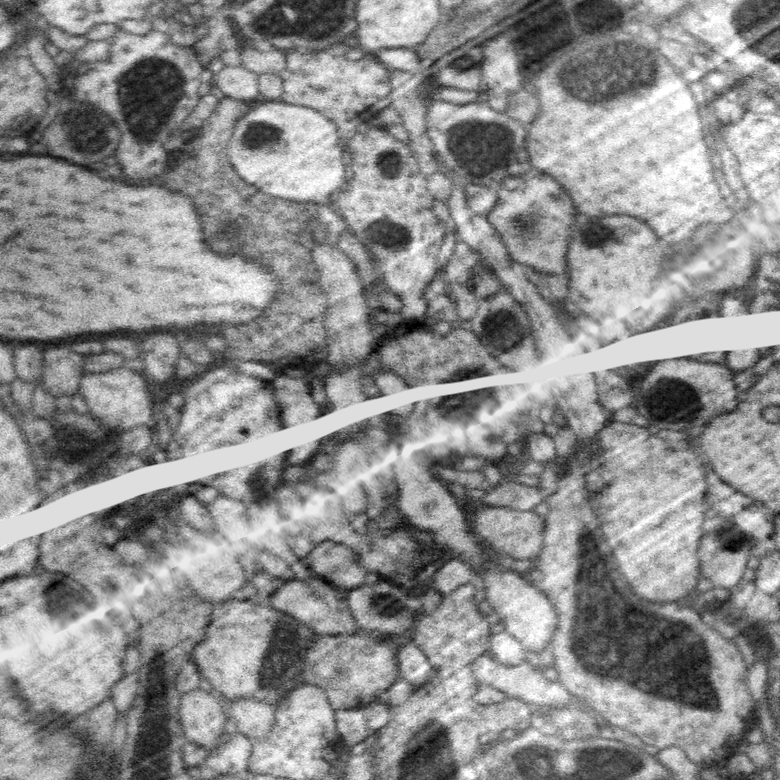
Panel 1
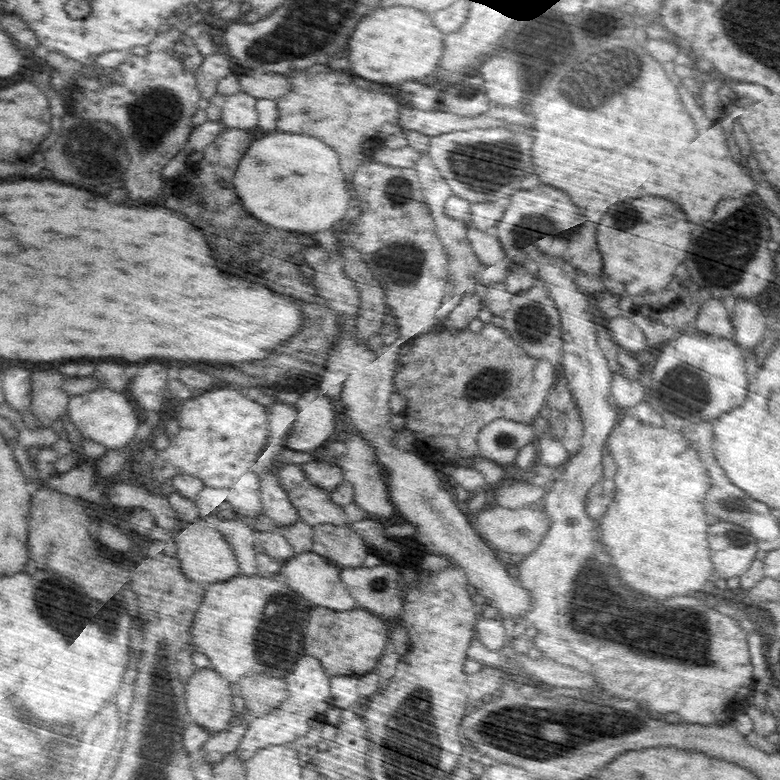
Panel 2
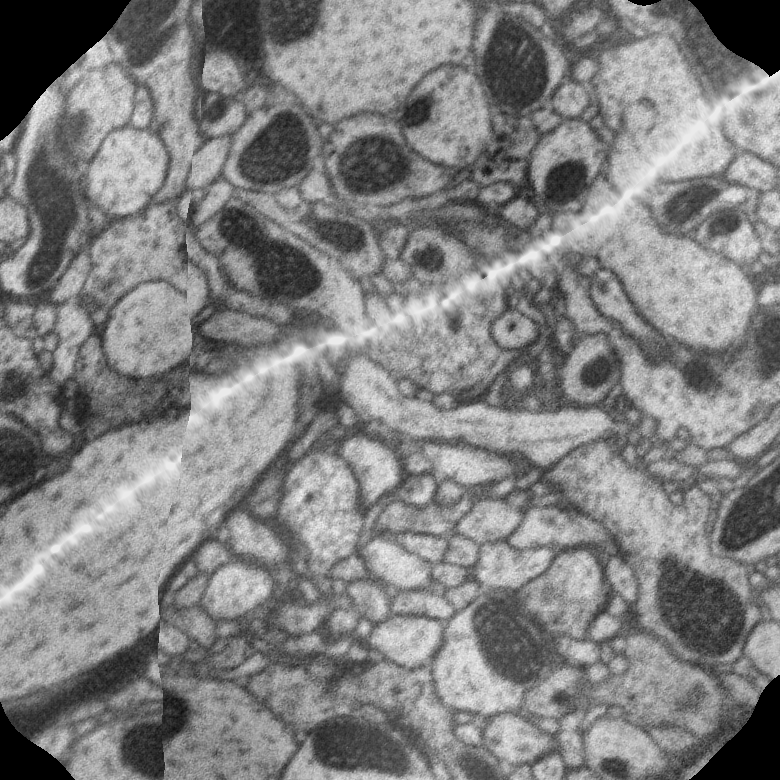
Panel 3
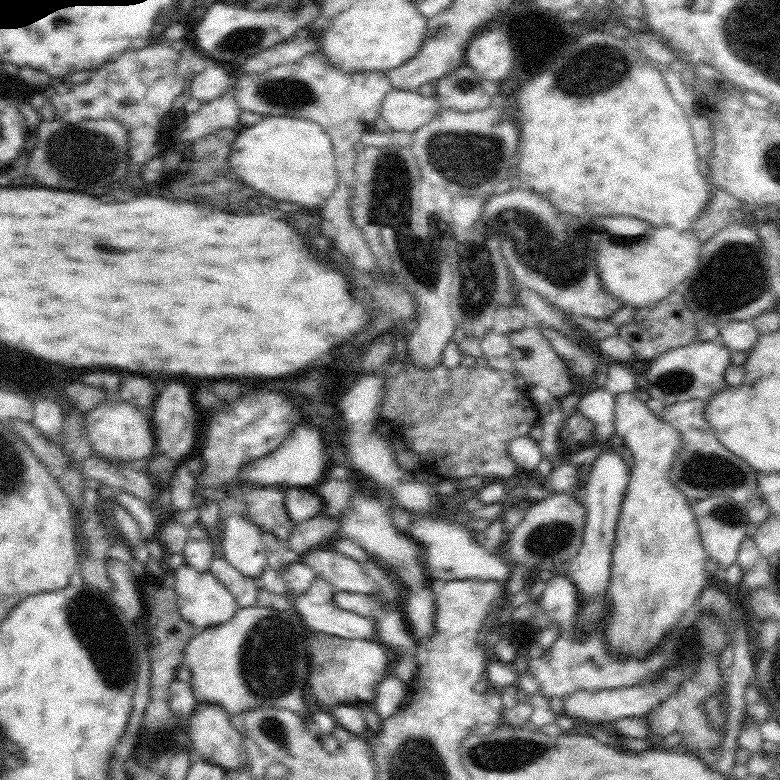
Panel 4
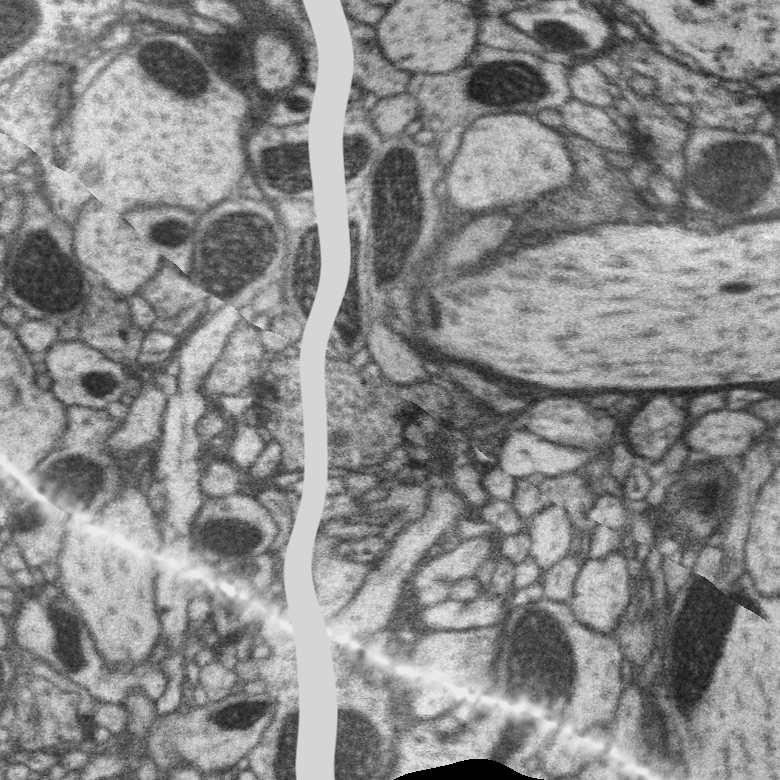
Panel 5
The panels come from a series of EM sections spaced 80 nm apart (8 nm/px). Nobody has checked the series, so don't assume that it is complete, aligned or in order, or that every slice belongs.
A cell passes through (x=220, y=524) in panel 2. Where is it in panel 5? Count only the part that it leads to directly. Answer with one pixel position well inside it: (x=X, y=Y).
(x=557, y=583)

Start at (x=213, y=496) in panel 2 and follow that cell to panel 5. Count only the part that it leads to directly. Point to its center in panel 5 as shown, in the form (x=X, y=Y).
(x=550, y=533)

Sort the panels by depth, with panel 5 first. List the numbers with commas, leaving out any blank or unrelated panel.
5, 4, 3, 2, 1

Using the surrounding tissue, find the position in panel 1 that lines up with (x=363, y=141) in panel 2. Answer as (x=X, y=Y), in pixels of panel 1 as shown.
(x=358, y=112)

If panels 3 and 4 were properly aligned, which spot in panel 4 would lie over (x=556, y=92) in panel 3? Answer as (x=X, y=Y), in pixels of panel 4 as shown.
(x=738, y=321)

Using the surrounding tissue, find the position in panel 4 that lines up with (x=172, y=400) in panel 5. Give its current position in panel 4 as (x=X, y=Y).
(x=607, y=400)

